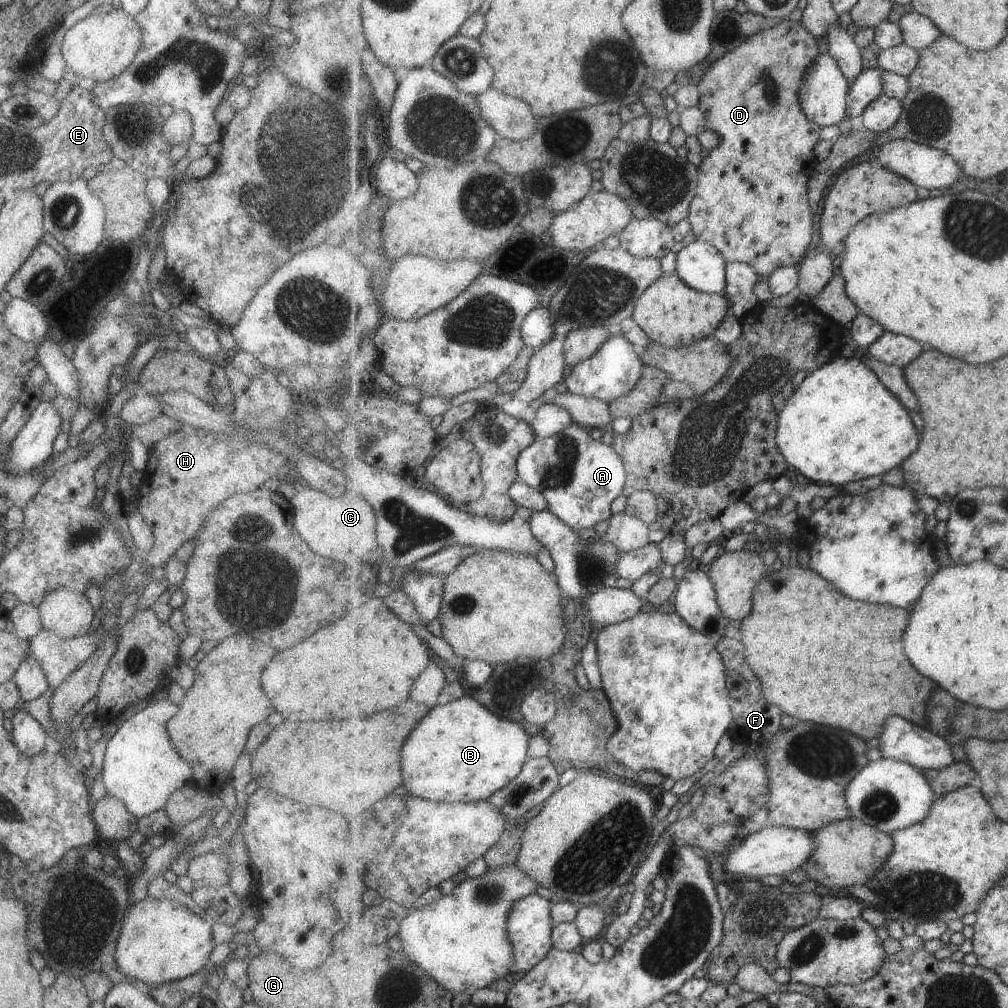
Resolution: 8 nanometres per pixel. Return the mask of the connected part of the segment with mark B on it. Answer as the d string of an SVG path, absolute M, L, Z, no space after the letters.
M463 697L459 700L437 705L429 716L417 725L402 750L402 770L404 786L413 797L448 803L468 803L485 801L493 794L511 784L529 758L529 743L532 736L525 732L525 726L517 724L511 718L493 714L491 708L475 697Z

